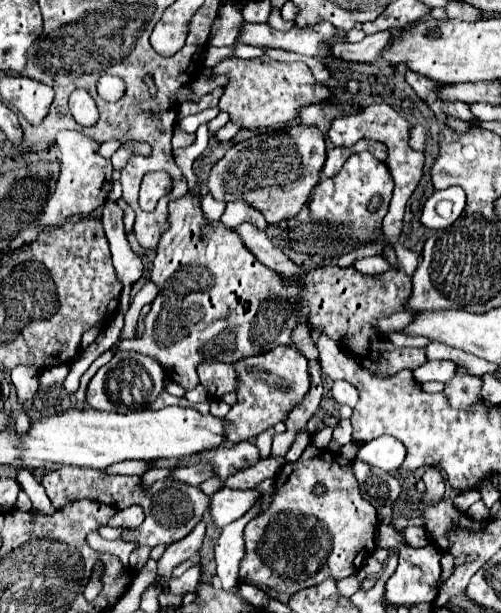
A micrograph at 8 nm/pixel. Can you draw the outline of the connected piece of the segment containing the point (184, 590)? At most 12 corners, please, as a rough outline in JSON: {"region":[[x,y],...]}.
{"region":[[195,564],[179,580],[169,580],[165,592],[195,592],[201,574],[201,564]]}

